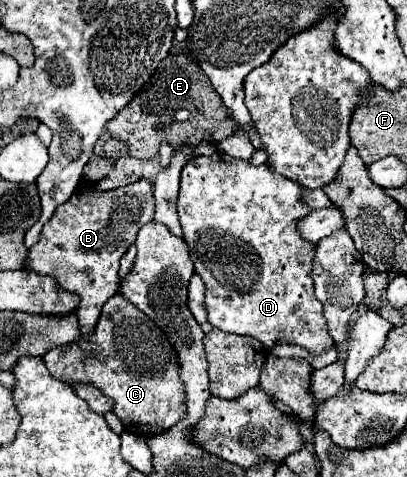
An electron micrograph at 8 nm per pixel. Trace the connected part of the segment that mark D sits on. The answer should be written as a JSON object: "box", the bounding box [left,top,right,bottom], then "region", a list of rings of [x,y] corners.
{"box":[177,151,331,353],"region":[[[215,151],[213,155],[197,157],[183,167],[177,211],[195,273],[207,285],[205,305],[213,327],[227,333],[251,335],[267,349],[275,337],[287,337],[287,341],[295,341],[295,345],[303,345],[305,349],[311,349],[311,353],[321,353],[321,349],[331,345],[331,337],[327,319],[323,317],[323,305],[313,295],[311,267],[315,245],[305,241],[297,231],[299,219],[313,211],[301,197],[303,187],[275,173],[269,165],[253,165],[251,161],[233,159]]]}

